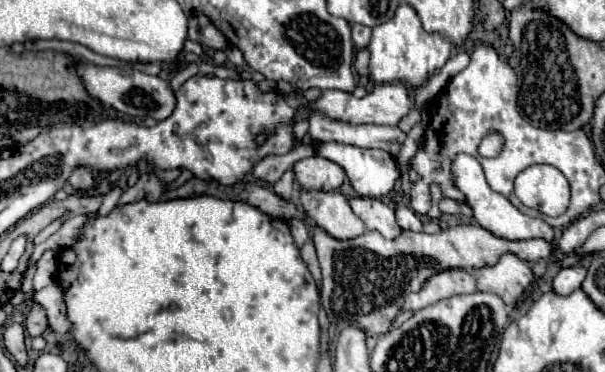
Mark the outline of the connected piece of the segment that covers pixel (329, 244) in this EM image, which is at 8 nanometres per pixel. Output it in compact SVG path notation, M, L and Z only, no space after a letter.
M313 225L313 241L323 273L321 305L335 325L363 327L369 335L383 335L403 307L403 299L411 291L419 291L423 283L445 267L483 267L499 259L501 253L515 253L533 263L551 255L551 243L543 239L509 241L493 235L479 225L447 227L441 233L413 233L401 229L395 239L383 239L379 231L365 231L355 239L335 239L321 227Z

